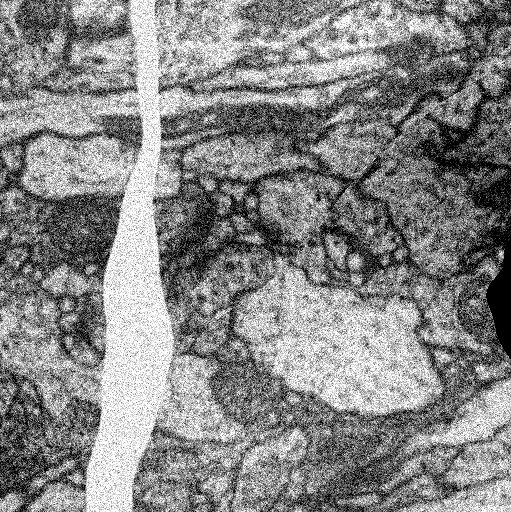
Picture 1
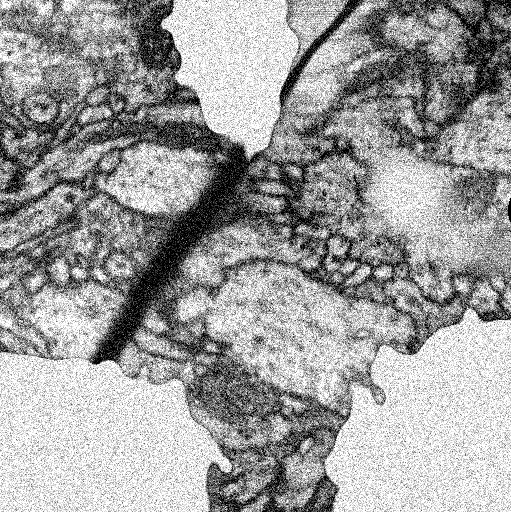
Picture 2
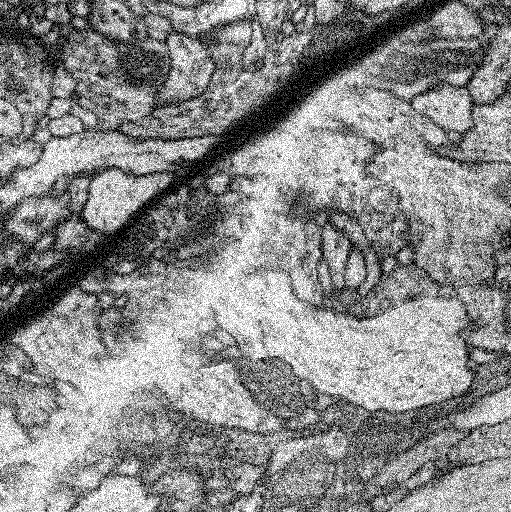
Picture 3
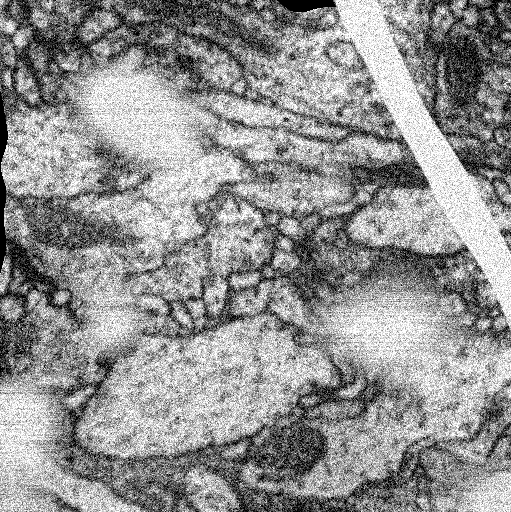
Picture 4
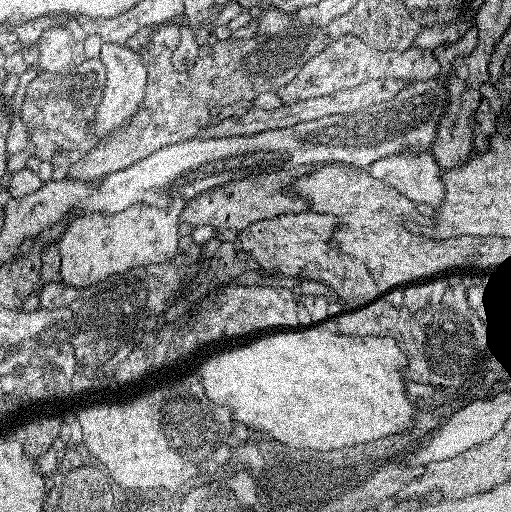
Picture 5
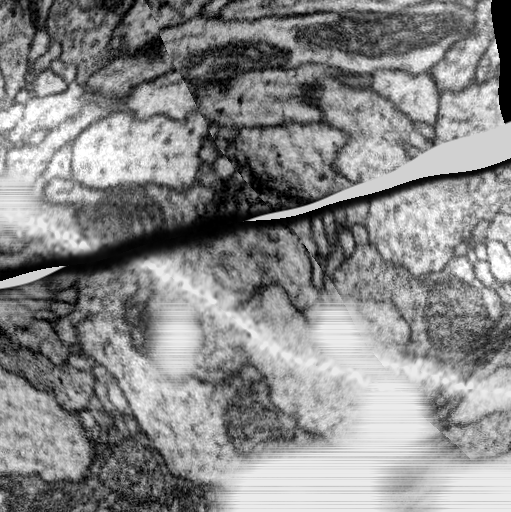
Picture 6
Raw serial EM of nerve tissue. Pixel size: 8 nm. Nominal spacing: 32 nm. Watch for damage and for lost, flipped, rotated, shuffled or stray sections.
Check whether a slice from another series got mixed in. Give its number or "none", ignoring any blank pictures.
none

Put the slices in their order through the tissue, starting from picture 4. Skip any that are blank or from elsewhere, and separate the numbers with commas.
4, 2, 1, 3, 5, 6

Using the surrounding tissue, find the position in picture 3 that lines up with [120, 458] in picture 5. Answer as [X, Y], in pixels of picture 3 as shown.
[184, 390]

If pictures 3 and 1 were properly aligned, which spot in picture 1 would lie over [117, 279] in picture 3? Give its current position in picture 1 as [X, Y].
[78, 282]

